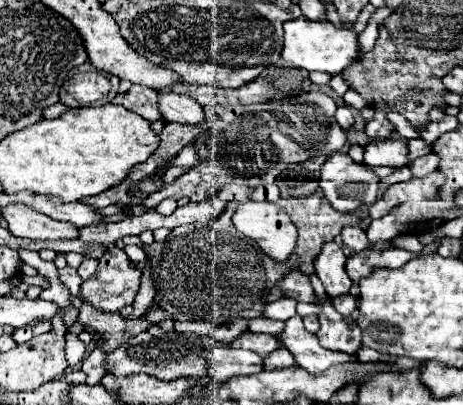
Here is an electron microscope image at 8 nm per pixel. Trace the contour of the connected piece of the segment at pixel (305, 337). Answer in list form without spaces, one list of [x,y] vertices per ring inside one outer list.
[[[294,315],[292,319],[284,323],[284,329],[278,335],[278,341],[282,347],[286,347],[294,355],[295,362],[309,373],[320,373],[328,369],[330,365],[354,361],[354,357],[320,347],[316,335],[304,329],[302,317],[298,315]]]

